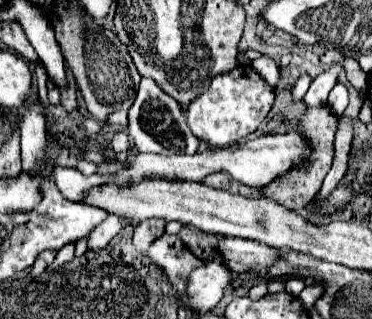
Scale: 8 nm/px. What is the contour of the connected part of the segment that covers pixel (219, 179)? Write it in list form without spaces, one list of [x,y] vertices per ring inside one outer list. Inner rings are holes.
[[[211,174],[203,180],[203,184],[211,186],[211,188],[223,188],[229,190],[229,176],[227,174]]]

